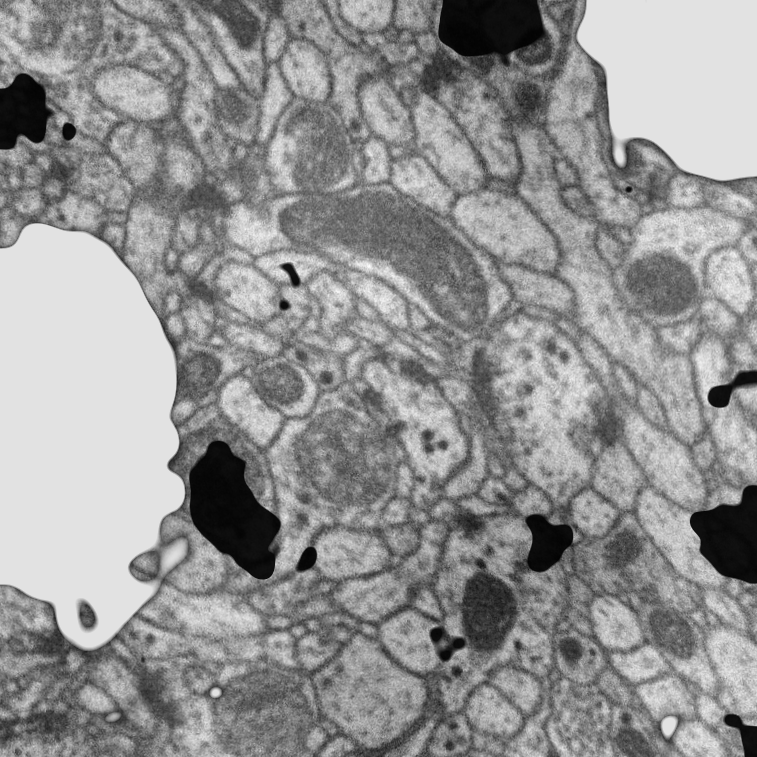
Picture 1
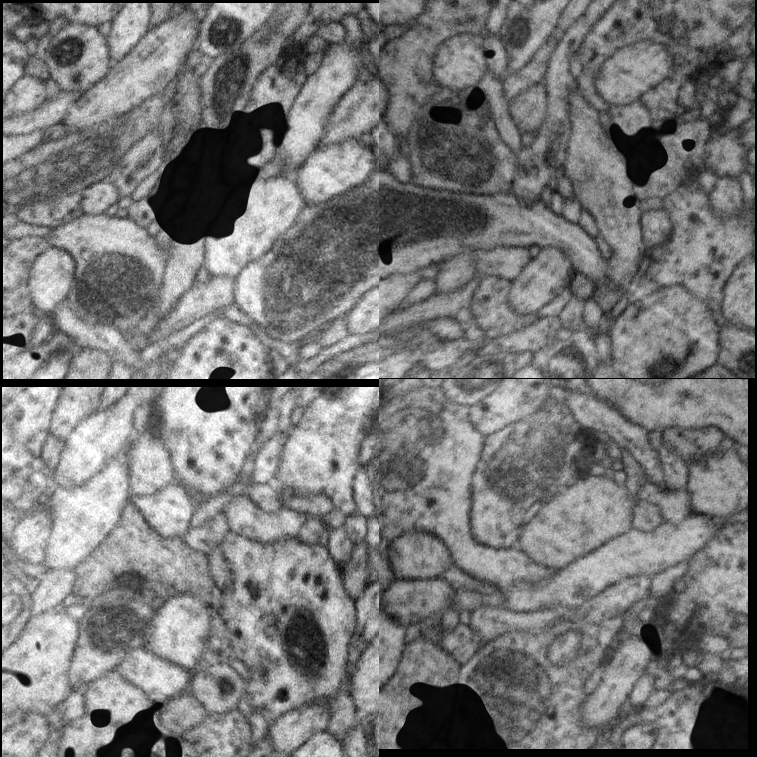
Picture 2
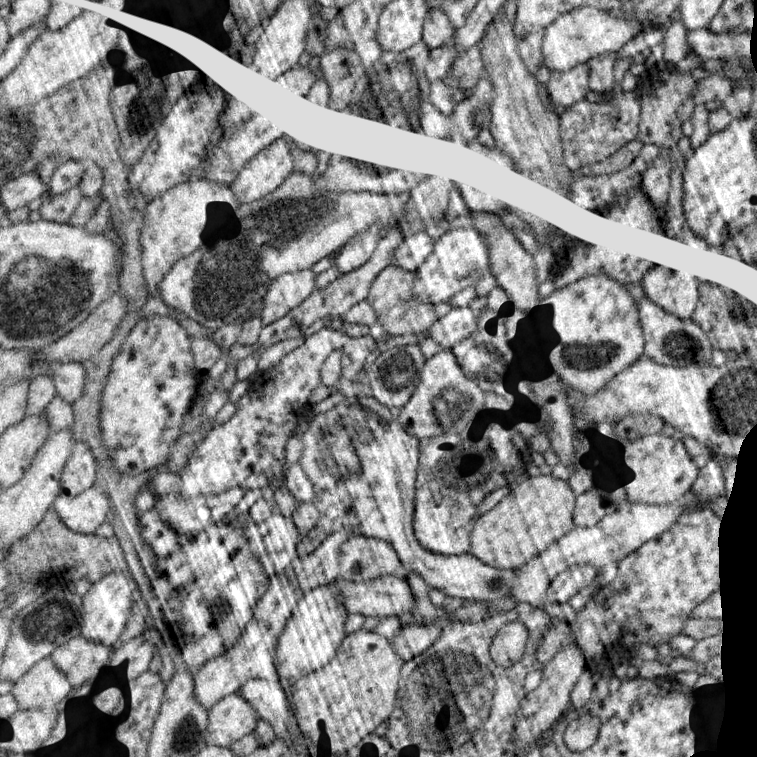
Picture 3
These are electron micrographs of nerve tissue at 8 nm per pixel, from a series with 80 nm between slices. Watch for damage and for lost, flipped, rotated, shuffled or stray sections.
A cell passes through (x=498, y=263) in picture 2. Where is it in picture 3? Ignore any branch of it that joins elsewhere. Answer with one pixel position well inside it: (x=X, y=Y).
(x=414, y=249)

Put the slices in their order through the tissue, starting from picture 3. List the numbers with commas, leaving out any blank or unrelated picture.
3, 2, 1

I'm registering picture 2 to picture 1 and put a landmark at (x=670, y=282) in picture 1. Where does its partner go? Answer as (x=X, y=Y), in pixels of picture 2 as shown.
(x=102, y=283)

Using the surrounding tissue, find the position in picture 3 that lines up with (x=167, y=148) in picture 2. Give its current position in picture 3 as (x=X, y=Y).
(x=81, y=145)

